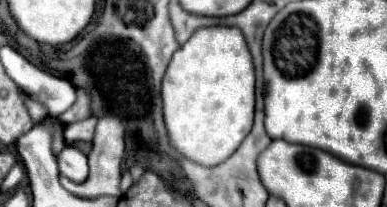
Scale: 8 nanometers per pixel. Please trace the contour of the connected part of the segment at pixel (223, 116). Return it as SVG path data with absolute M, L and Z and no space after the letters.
M203 27L179 47L163 77L163 115L175 149L213 167L231 157L249 135L255 115L255 65L237 27Z

